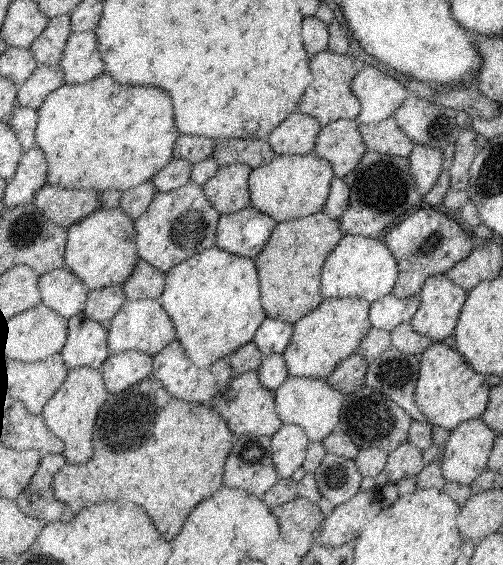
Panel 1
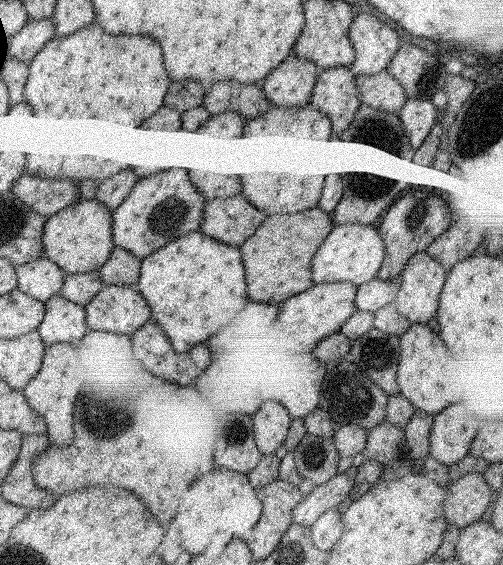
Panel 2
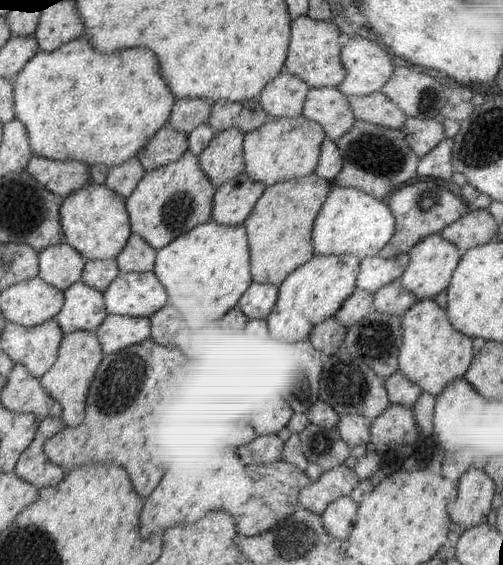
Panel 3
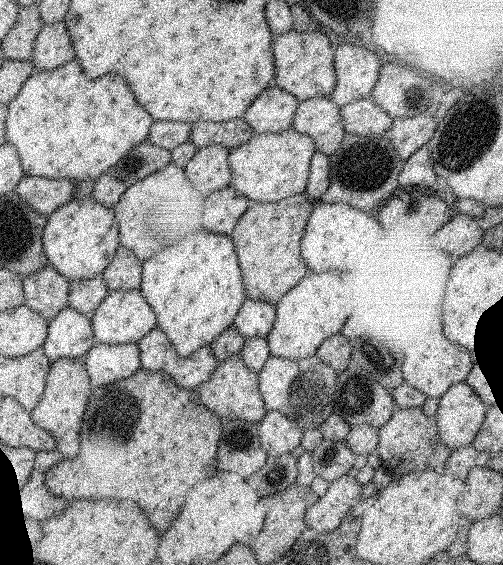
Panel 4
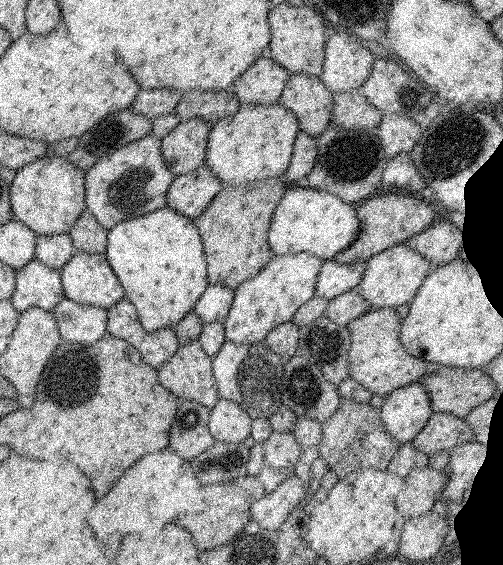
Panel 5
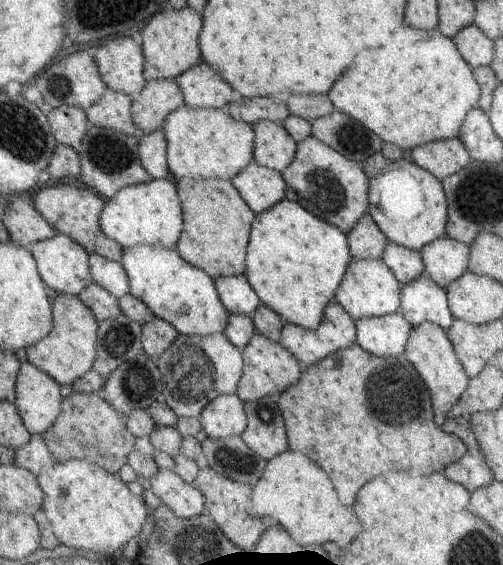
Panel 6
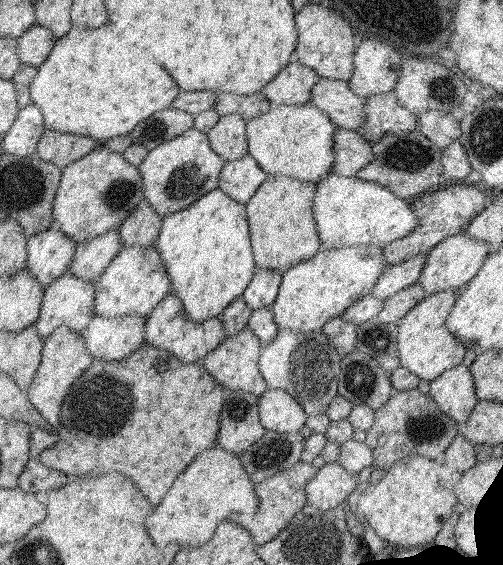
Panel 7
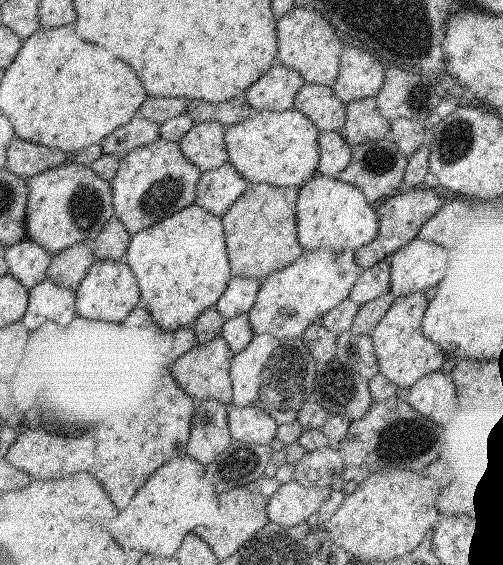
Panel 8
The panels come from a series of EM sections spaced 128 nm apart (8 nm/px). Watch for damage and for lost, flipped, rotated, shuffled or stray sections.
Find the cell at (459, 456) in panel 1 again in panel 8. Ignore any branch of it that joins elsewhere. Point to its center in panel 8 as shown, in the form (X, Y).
(434, 396)

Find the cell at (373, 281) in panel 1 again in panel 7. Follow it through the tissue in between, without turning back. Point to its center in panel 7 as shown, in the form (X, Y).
(351, 212)

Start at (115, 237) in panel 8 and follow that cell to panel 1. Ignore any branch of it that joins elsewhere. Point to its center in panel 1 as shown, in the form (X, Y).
(146, 283)

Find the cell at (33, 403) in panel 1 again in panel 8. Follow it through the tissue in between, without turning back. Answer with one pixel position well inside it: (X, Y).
(3, 349)

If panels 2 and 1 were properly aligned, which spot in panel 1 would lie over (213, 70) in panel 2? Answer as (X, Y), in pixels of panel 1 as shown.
(224, 123)

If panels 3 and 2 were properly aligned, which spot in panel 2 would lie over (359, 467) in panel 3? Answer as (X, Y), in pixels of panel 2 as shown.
(351, 476)

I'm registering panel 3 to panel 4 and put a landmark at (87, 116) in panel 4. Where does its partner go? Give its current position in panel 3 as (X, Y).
(100, 92)

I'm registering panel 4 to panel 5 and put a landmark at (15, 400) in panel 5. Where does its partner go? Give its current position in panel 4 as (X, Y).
(56, 449)

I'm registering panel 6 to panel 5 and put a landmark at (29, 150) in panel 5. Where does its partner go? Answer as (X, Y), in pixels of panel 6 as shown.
(429, 159)

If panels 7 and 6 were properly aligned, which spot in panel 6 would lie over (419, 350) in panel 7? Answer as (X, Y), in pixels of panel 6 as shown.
(73, 349)

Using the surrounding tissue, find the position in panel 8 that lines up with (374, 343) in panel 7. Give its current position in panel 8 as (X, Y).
(351, 350)

